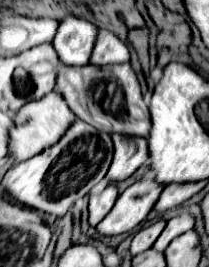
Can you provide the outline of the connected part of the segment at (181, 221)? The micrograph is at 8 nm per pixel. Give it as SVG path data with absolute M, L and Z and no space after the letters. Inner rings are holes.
M179 214L179 216L171 218L167 222L165 230L159 234L157 242L153 242L151 250L165 250L173 238L177 238L179 234L183 234L183 232L187 232L191 228L193 228L193 218L189 214Z

